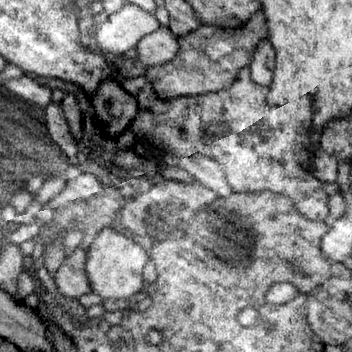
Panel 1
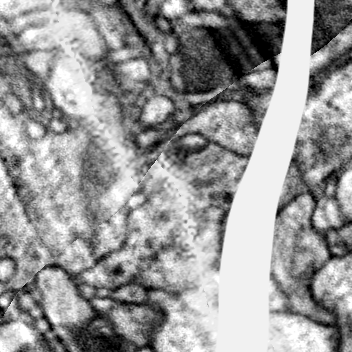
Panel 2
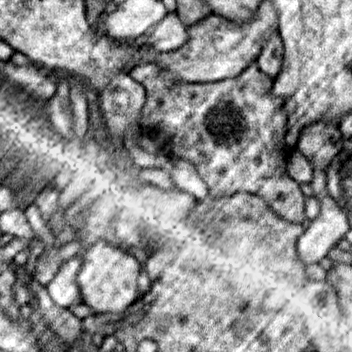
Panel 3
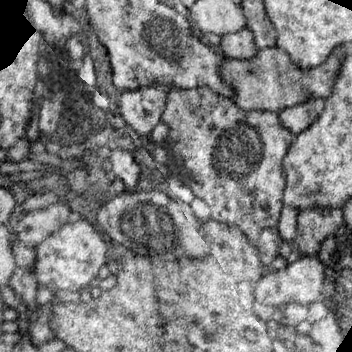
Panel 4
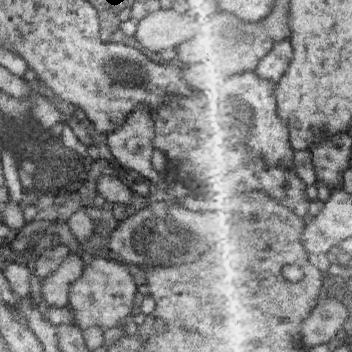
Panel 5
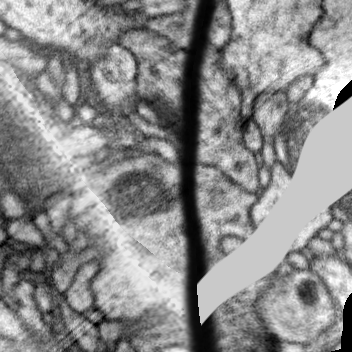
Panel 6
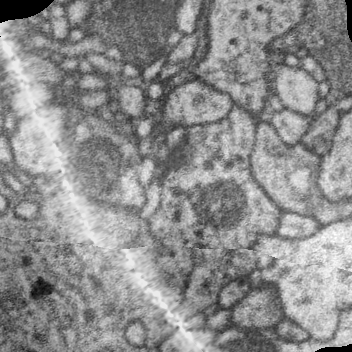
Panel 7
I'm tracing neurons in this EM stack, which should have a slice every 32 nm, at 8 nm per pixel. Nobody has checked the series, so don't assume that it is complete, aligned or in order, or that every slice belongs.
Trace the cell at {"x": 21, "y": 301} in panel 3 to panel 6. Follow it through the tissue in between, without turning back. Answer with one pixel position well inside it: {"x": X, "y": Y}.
{"x": 43, "y": 299}

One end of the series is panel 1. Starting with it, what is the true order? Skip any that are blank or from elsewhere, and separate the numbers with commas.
1, 3, 6, 7, 2, 5, 4

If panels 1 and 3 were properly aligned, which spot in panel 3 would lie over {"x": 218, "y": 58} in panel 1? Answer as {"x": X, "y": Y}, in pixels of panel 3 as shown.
{"x": 224, "y": 46}

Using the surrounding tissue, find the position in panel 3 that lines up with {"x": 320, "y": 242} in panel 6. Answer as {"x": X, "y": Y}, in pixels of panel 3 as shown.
{"x": 339, "y": 253}

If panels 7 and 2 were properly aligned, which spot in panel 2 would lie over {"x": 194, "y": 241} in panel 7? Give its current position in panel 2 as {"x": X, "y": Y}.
{"x": 154, "y": 251}

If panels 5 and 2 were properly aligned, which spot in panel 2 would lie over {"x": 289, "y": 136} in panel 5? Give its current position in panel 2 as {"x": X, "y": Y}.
{"x": 161, "y": 289}

